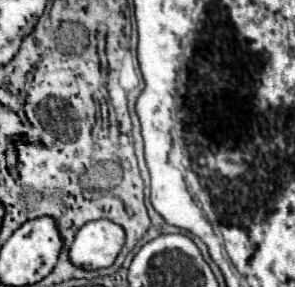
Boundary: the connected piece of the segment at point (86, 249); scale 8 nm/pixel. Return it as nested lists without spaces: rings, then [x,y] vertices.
[[[110,219],[88,221],[74,237],[70,261],[84,269],[110,267],[124,245],[124,229]]]

